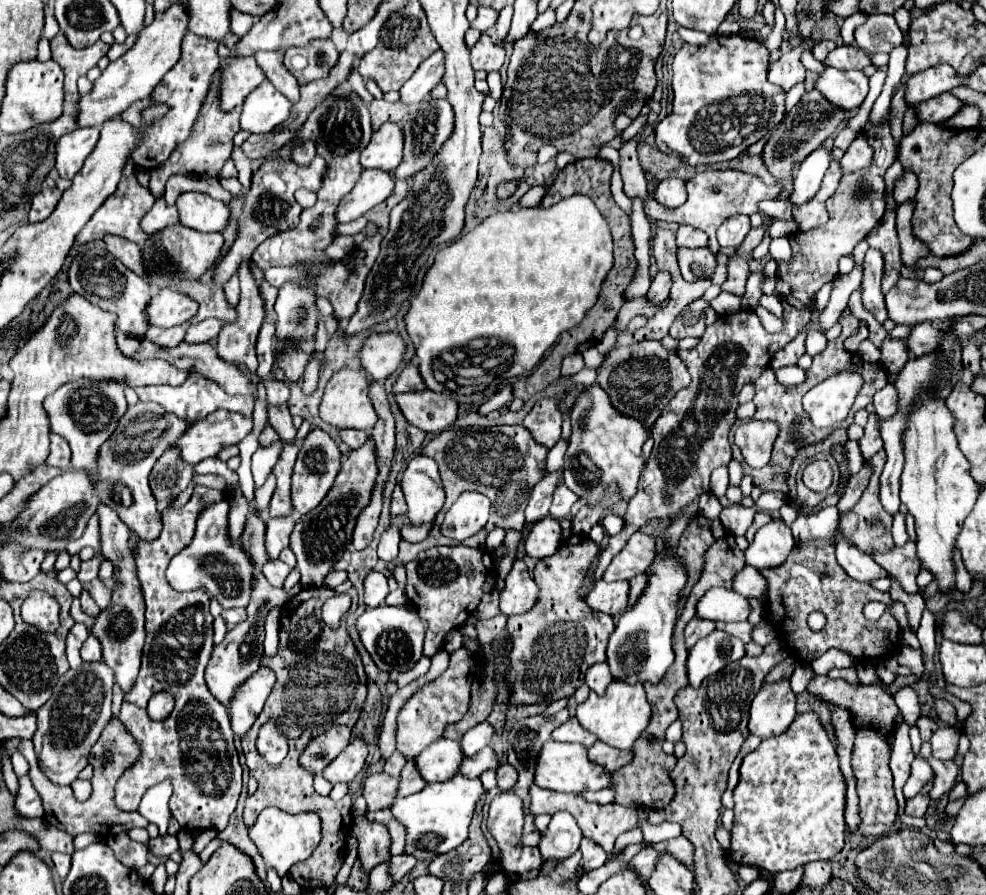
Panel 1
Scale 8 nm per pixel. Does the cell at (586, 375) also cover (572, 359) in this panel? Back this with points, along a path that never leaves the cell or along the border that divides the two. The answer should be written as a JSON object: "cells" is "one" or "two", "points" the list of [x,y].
{"cells":"two","points":[[566,379],[569,376],[577,374],[585,367]]}

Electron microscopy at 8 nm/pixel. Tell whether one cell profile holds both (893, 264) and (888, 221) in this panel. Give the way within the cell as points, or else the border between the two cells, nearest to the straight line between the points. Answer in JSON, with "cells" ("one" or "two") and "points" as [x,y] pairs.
{"cells":"one","points":[[893,243]]}

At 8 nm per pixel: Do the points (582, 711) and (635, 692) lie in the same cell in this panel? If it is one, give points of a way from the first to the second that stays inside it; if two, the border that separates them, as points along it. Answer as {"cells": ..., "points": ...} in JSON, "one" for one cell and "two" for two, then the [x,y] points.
{"cells":"one","points":[[612,705]]}

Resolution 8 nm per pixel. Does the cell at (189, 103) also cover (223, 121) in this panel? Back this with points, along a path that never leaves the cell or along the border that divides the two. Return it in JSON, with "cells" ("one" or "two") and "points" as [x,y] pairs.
{"cells":"two","points":[[170,155],[177,146],[184,144],[185,140],[189,139],[193,124],[197,120],[201,106],[209,91],[213,76],[220,69]]}

